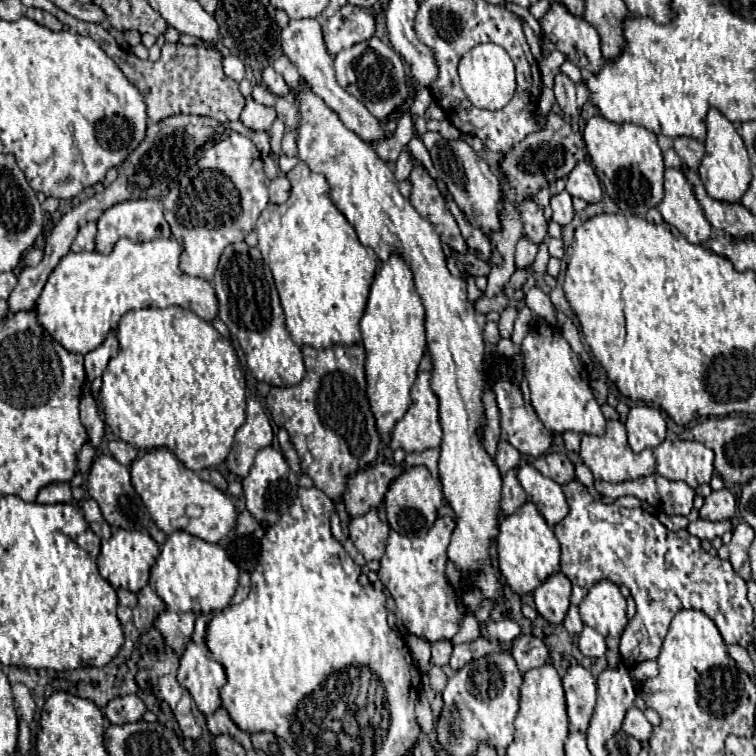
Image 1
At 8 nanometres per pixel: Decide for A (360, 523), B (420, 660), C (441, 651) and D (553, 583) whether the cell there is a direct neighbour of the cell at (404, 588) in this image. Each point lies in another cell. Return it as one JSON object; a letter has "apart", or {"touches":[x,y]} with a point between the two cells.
{"A":{"touches":[384,546]},"B":{"touches":[420,637]},"C":{"touches":[440,639]},"D":"apart"}

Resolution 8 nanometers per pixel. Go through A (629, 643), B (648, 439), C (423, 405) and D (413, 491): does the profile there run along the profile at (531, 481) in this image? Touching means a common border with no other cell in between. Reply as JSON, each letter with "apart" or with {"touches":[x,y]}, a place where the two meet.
{"A":{"touches":[567,505]},"B":"apart","C":"apart","D":"apart"}

